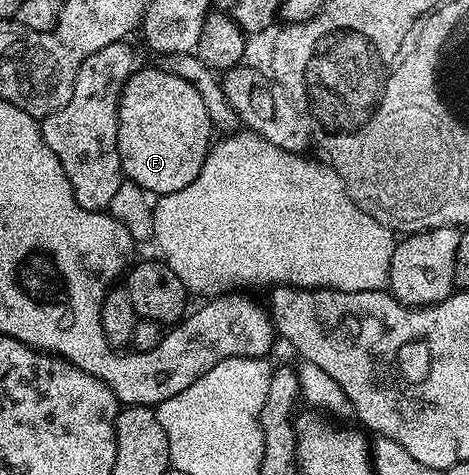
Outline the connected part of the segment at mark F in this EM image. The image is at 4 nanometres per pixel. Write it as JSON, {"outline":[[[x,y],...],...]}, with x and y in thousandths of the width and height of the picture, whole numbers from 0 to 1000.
{"outline":[[[288,145],[252,213],[252,318],[260,364],[313,411],[384,404],[426,371],[452,305],[452,263],[426,194],[358,145]]]}

